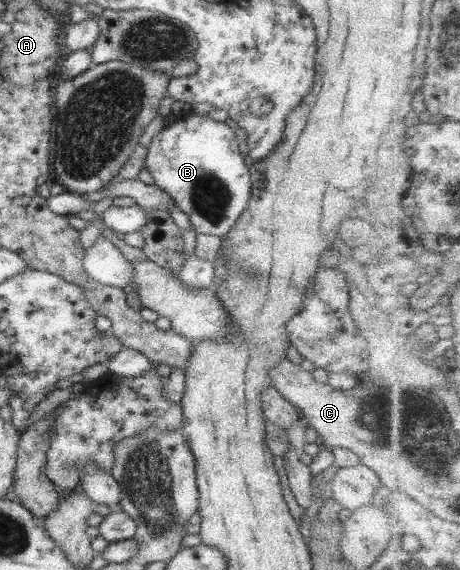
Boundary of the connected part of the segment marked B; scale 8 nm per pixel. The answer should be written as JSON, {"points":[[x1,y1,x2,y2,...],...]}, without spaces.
{"points":[[175,114,176,122,152,140,144,167,154,183,188,215,198,234,225,236,246,209,251,196,251,175,238,150,235,129,204,114]]}

